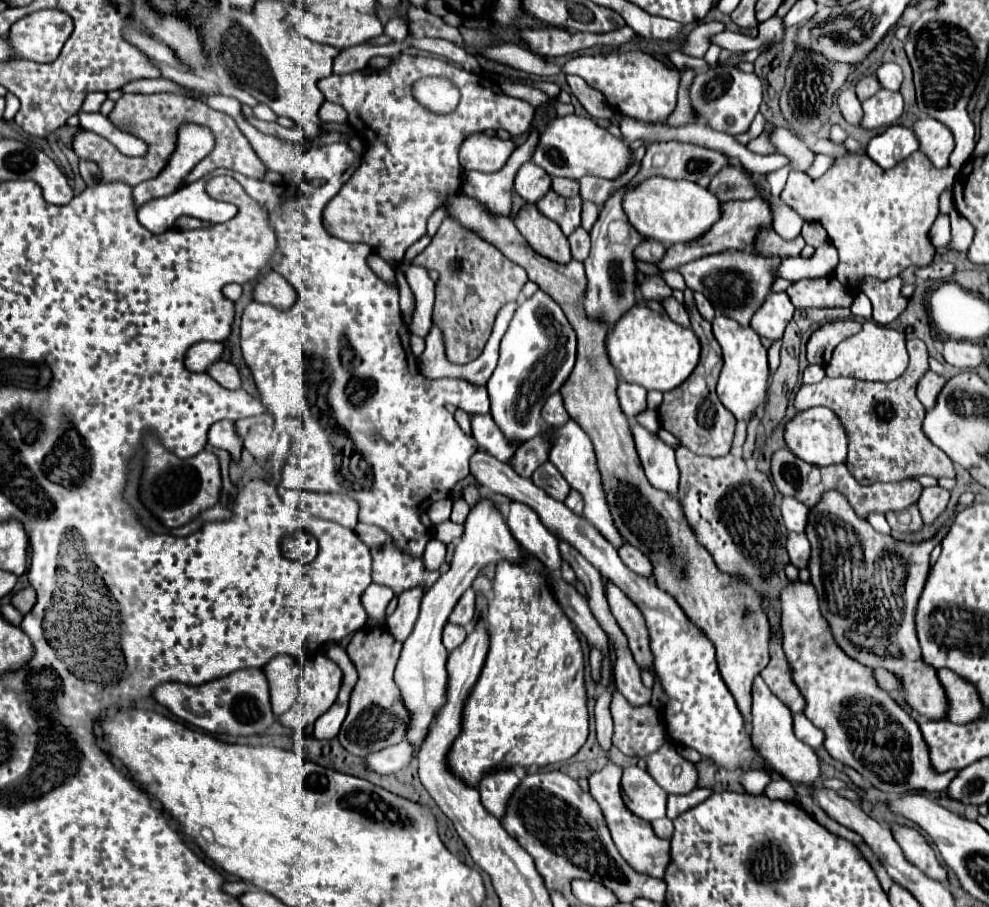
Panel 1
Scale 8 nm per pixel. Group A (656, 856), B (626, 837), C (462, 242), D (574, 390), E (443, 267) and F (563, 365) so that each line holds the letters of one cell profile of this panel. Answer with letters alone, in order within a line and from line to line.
A B
C E
D
F

